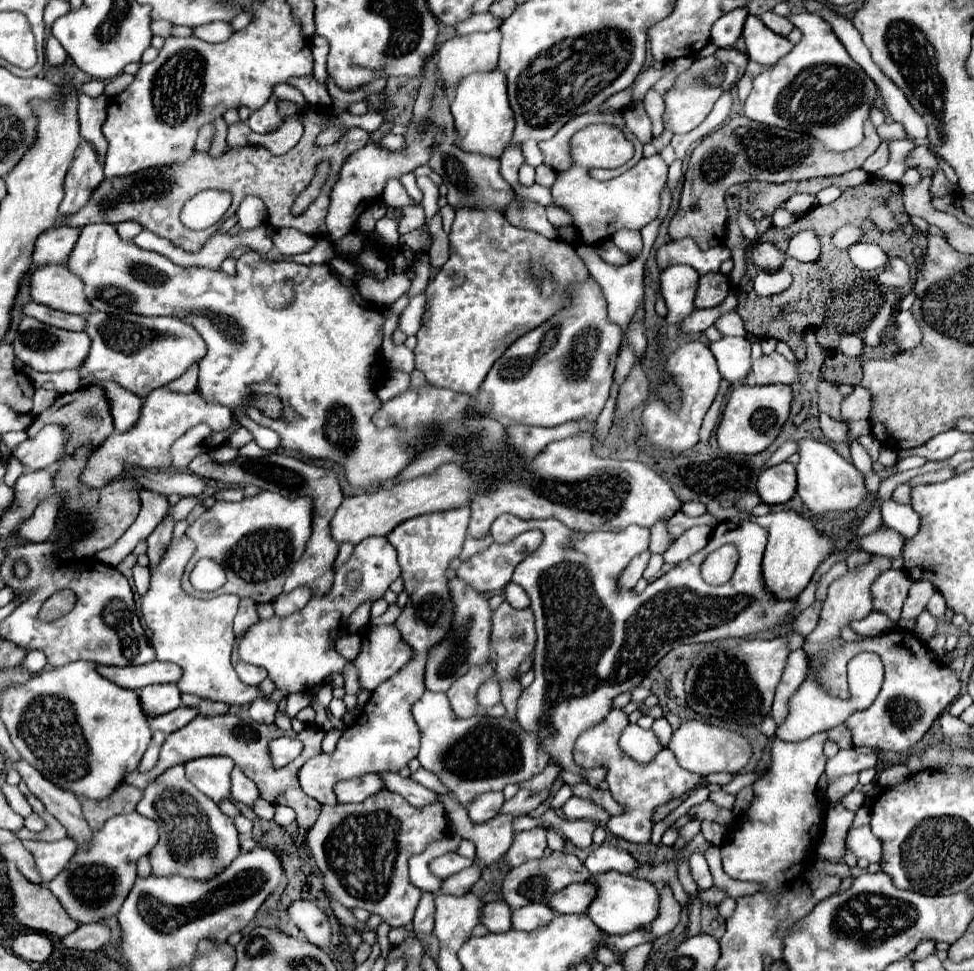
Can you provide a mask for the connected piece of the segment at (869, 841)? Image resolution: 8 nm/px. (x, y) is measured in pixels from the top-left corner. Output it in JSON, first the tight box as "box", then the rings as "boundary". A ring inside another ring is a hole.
{"box":[848,825,882,863],"boundary":[[[868,825],[860,829],[850,829],[848,847],[854,851],[856,857],[866,857],[870,863],[882,861],[882,841],[868,831]]]}

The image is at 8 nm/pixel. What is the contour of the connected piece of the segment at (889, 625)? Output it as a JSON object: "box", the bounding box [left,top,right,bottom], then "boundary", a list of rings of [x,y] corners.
{"box":[850,611,894,635],"boundary":[[[872,611],[868,617],[860,619],[860,621],[852,621],[850,627],[858,633],[858,635],[880,635],[880,633],[886,633],[886,631],[892,631],[894,629],[894,623],[890,621],[890,617],[886,613],[880,613],[880,611]]]}

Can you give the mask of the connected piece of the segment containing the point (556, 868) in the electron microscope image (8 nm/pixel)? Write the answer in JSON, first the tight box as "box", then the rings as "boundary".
{"box":[502,853,590,909],"boundary":[[[548,853],[548,855],[540,857],[540,859],[526,861],[520,867],[512,869],[502,881],[502,899],[512,909],[520,909],[520,907],[530,905],[530,903],[548,903],[548,899],[556,891],[560,891],[560,889],[564,889],[566,885],[572,885],[572,883],[582,883],[588,877],[590,877],[588,869],[584,867],[584,863],[576,855],[570,855],[570,853]]]}

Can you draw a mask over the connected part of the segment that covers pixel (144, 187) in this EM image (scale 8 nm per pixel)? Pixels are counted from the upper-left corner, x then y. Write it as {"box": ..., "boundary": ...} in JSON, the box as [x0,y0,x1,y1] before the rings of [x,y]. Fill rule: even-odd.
{"box":[64,101,342,251],"boundary":[[[280,101],[280,113],[284,117],[298,113],[302,117],[304,123],[304,135],[302,141],[298,141],[298,145],[294,149],[290,149],[286,155],[270,155],[268,149],[264,147],[256,147],[256,145],[246,145],[240,149],[232,149],[228,153],[220,156],[220,159],[212,159],[209,154],[195,151],[190,157],[190,161],[186,161],[186,165],[172,165],[172,167],[162,167],[162,169],[148,169],[148,171],[140,171],[136,175],[130,177],[114,177],[114,179],[106,179],[96,191],[94,197],[90,197],[88,209],[82,213],[78,211],[76,215],[70,215],[64,219],[64,223],[68,225],[88,225],[88,223],[112,223],[118,225],[122,221],[138,221],[144,229],[170,239],[172,243],[176,243],[178,247],[186,249],[186,251],[200,251],[202,243],[216,231],[216,229],[208,229],[208,231],[190,231],[186,229],[180,219],[176,217],[182,209],[182,203],[186,203],[188,199],[192,199],[196,193],[204,191],[204,189],[220,189],[220,191],[228,191],[232,193],[232,213],[238,209],[240,201],[246,195],[256,195],[264,201],[266,209],[268,209],[268,221],[274,229],[282,229],[282,227],[294,227],[298,231],[304,231],[308,235],[324,235],[326,233],[326,213],[328,213],[328,205],[330,205],[330,191],[338,179],[340,167],[342,167],[342,157],[340,157],[340,143],[330,145],[330,147],[316,147],[314,141],[318,137],[318,133],[322,131],[322,125],[316,125],[314,119],[322,119],[322,109],[316,107],[316,115],[314,115],[314,107],[306,109],[306,111],[298,111],[292,103]],[[320,159],[328,159],[332,163],[332,173],[328,183],[322,187],[320,197],[298,217],[294,217],[290,213],[290,207],[294,203],[294,199],[300,195],[300,191],[304,191],[316,171],[316,165]]]}

